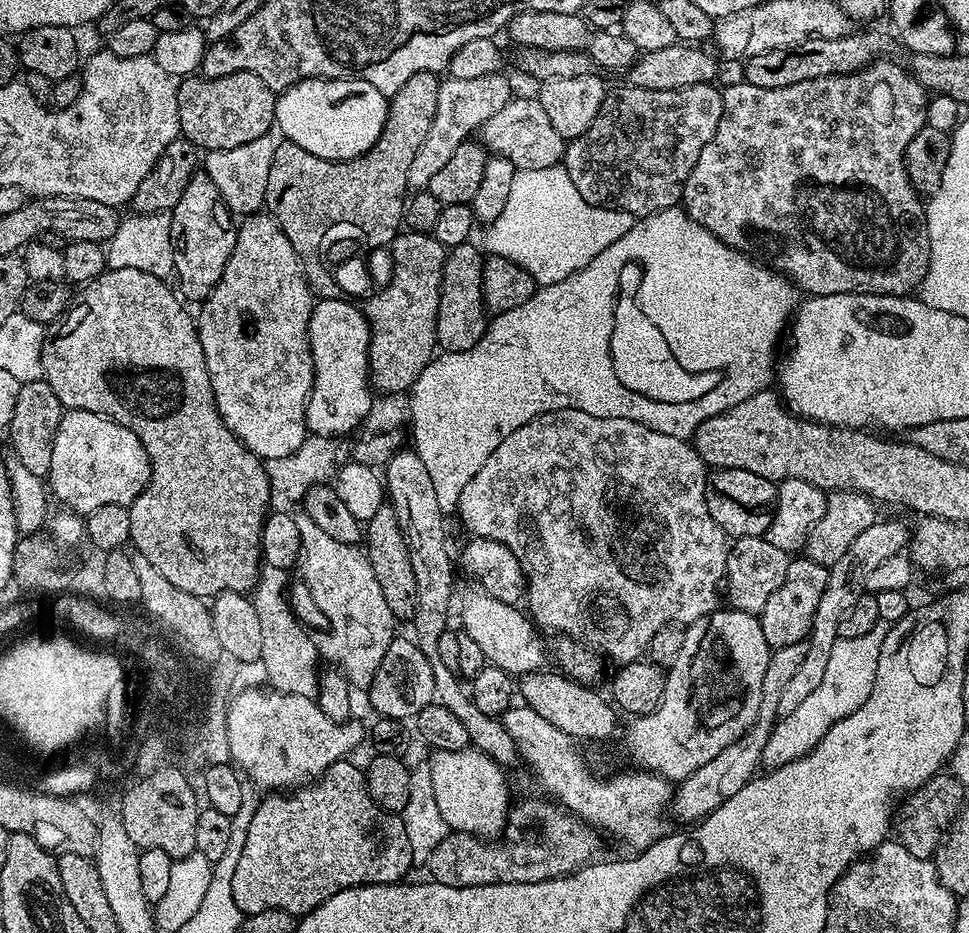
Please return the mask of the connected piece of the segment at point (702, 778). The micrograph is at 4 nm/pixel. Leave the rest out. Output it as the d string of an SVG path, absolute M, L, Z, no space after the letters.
M794 642L794 646L782 646L773 651L766 666L766 675L762 677L762 702L758 702L758 716L754 718L754 722L749 728L745 728L734 743L726 746L722 754L710 758L706 766L698 766L694 774L675 785L670 810L678 819L692 820L691 822L703 820L711 812L718 810L718 806L722 806L726 798L734 798L734 794L738 794L738 790L742 790L742 786L746 786L757 775L762 764L762 750L766 750L766 738L770 738L772 728L781 715L778 702L782 699L782 690L786 690L786 682L790 682L790 677L798 671L798 666L802 666L802 658L806 658L805 642Z

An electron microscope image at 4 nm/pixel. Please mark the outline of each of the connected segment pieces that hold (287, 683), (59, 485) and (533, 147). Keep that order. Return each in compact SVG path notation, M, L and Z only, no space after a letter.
M265 567L260 573L250 599L258 612L259 625L262 626L262 652L260 660L266 664L267 683L277 692L295 696L315 697L320 687L320 676L316 672L318 644L308 637L308 632L296 621L292 604L288 601L288 572Z
M73 408L67 409L58 422L46 484L65 509L87 514L102 506L127 508L142 494L151 473L150 458L134 430L90 410Z
M536 98L509 99L508 105L498 110L498 114L494 114L494 118L490 118L478 130L478 136L491 155L510 158L510 162L514 162L514 166L522 172L554 168L564 158L566 142L560 137L558 130L554 130L546 110L542 110L540 101Z

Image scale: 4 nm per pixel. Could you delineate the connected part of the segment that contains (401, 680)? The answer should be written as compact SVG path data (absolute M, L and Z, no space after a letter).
M394 638L390 642L385 656L382 657L382 662L376 668L372 683L366 689L366 695L377 717L408 722L417 716L427 704L433 703L434 673L415 639L400 639Z

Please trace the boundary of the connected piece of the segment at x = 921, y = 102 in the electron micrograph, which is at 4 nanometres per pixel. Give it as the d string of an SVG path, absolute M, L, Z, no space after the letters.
M881 58L845 76L823 76L806 82L794 82L794 86L767 88L745 82L723 89L722 118L718 122L718 130L714 138L706 142L706 146L702 146L702 154L698 154L698 162L694 162L690 178L686 178L682 207L688 217L738 252L765 252L773 260L771 263L775 271L787 276L801 293L808 296L847 292L883 296L907 296L915 293L924 280L930 262L930 238L926 204L920 193L914 190L906 174L904 155L906 146L910 146L910 138L914 138L914 134L918 134L918 130L926 126L930 93L916 81L916 77L903 63L891 64L892 62L891 59Z

